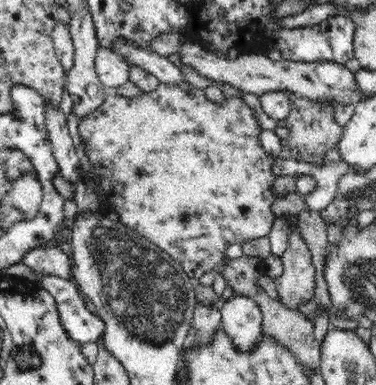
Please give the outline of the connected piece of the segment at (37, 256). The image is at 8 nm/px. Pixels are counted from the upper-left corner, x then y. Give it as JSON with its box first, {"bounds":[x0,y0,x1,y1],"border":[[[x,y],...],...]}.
{"bounds":[20,247,72,279],"border":[[[44,247],[35,248],[28,251],[20,264],[44,275],[52,275],[64,279],[72,279],[72,262],[70,256],[62,252],[60,248],[46,249]]]}

